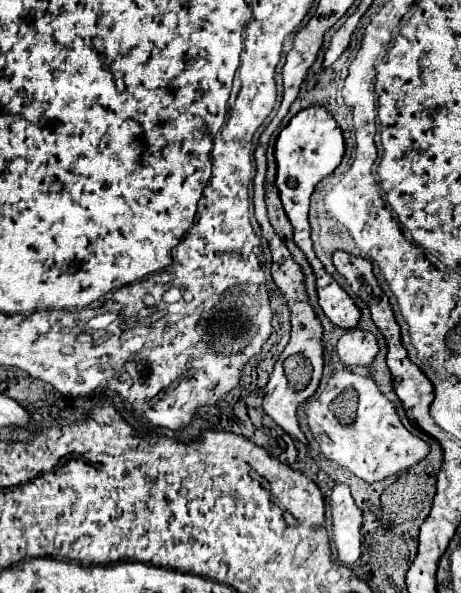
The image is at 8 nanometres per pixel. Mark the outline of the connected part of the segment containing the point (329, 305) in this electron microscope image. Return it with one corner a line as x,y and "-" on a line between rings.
311,259
311,267
313,273
317,277
317,297
319,297
319,305
323,309
323,313
327,315
327,319
343,329
353,329
359,323
361,311
357,309
355,301
333,281
329,281
331,287
327,287
327,273
323,269
323,265
317,259

